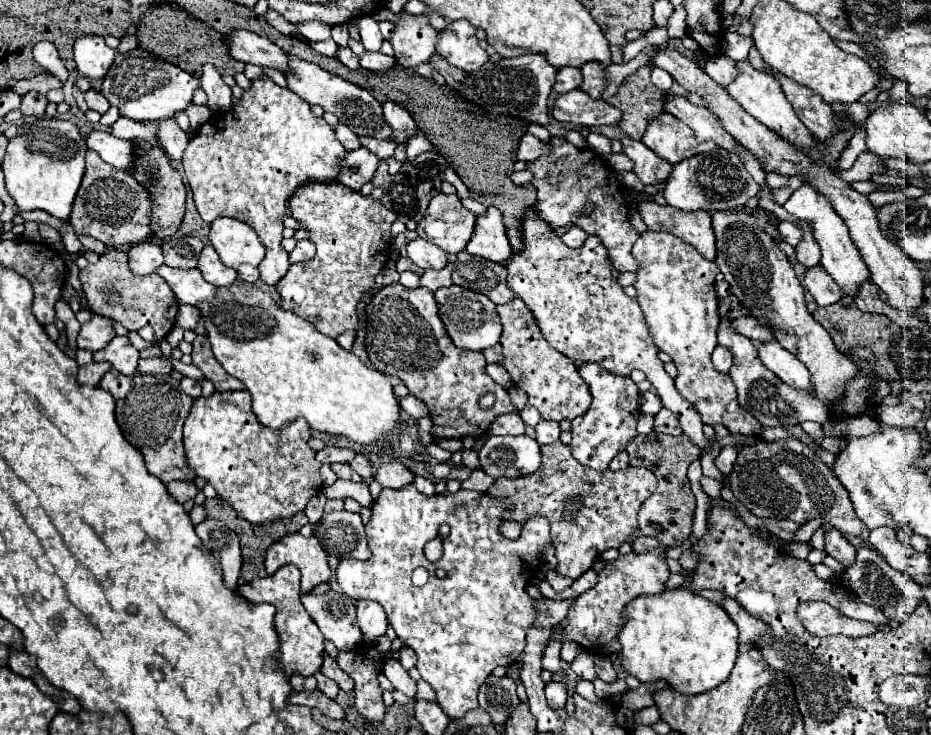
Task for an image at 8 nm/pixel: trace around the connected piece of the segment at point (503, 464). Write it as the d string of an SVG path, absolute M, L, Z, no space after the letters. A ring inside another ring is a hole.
M528 435L488 437L478 457L484 471L494 479L530 475L540 463L540 445Z

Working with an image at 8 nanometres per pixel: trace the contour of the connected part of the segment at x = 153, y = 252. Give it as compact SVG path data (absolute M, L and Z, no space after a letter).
M140 243L130 247L130 269L138 275L154 273L160 265L164 263L162 247L160 245L150 245L150 243Z

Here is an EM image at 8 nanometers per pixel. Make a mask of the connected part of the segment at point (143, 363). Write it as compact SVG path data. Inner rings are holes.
M152 357L152 359L140 359L138 361L138 371L140 373L150 373L150 375L170 375L172 367L168 361L160 359L160 357Z

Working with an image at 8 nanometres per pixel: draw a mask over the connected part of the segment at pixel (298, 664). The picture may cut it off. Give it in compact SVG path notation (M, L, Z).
M284 565L270 577L254 579L252 583L240 585L238 593L242 597L246 597L250 603L270 603L276 607L274 627L276 627L276 633L280 637L278 663L282 667L284 677L290 679L292 675L304 675L304 677L314 675L322 665L324 635L300 603L300 569L294 565Z

